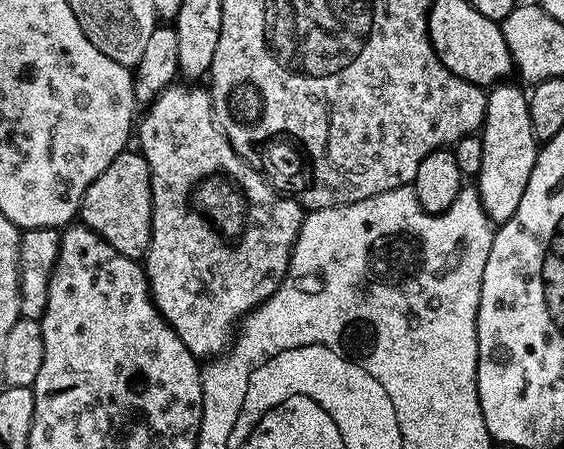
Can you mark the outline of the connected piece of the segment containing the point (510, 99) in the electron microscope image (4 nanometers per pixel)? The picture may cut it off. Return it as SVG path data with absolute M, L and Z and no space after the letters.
M512 82L497 83L487 93L488 105L480 136L482 166L474 180L488 219L496 226L509 220L514 210L518 210L518 202L522 202L522 194L526 194L526 182L530 182L530 174L536 165L538 151L538 141L530 126L530 110L525 89L519 83L508 83Z

